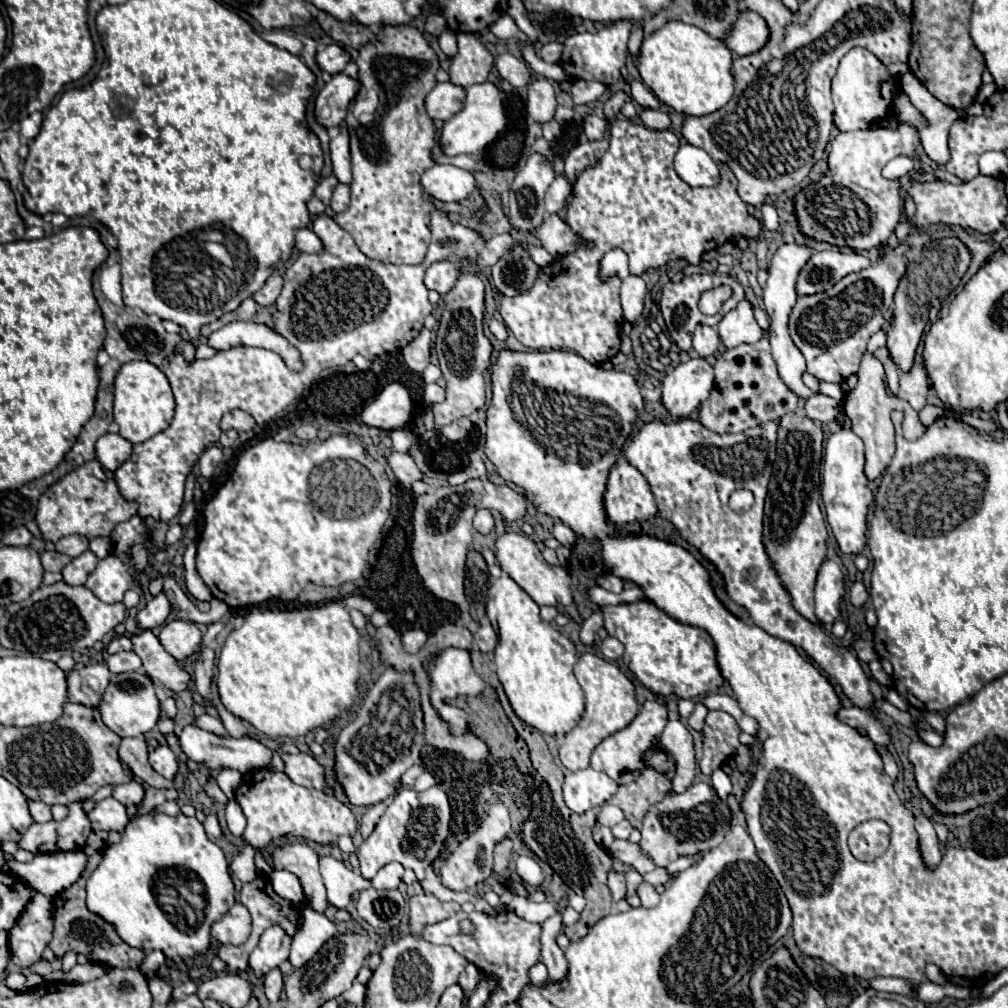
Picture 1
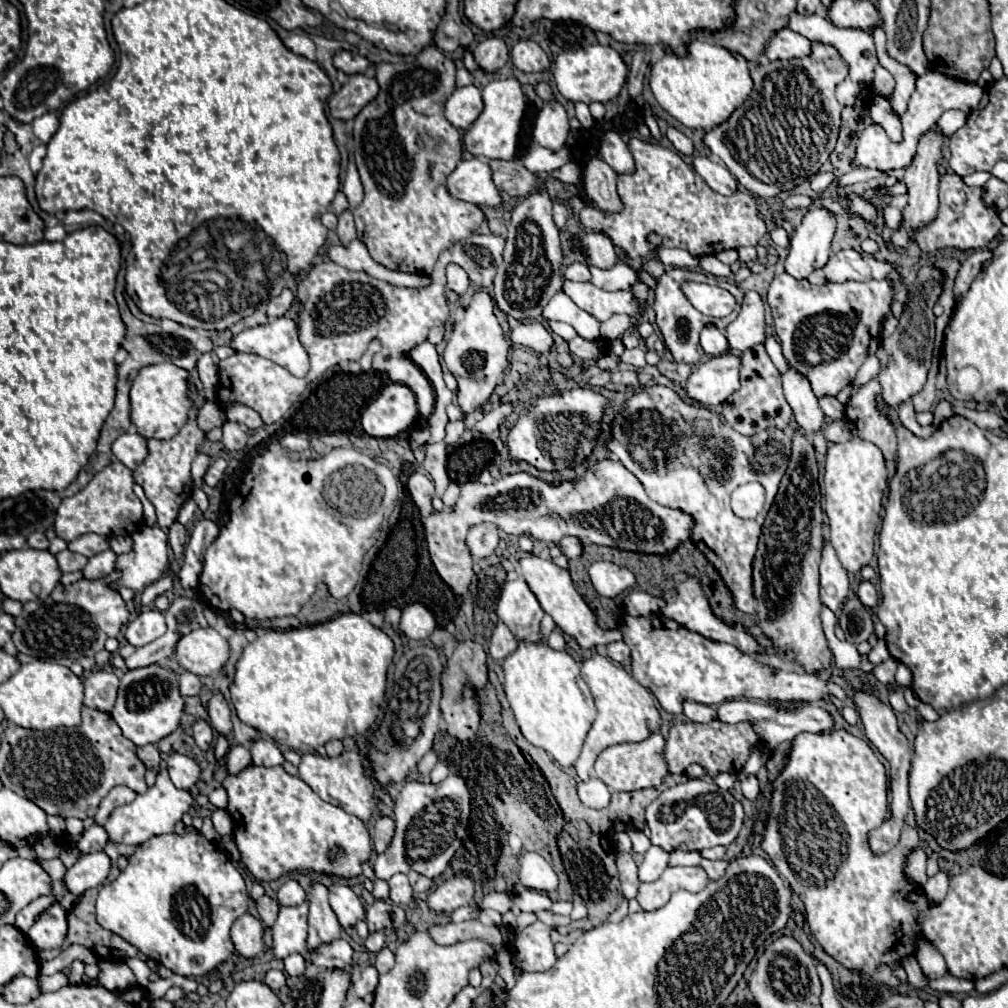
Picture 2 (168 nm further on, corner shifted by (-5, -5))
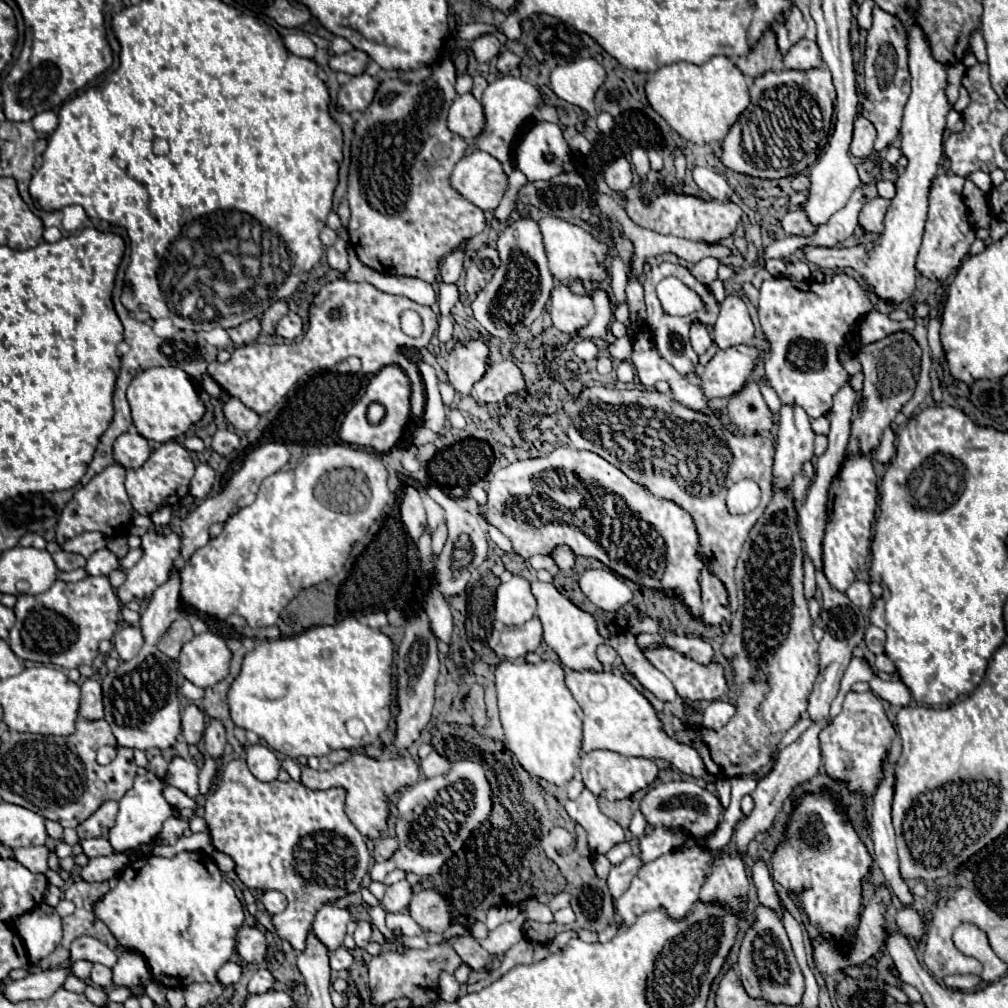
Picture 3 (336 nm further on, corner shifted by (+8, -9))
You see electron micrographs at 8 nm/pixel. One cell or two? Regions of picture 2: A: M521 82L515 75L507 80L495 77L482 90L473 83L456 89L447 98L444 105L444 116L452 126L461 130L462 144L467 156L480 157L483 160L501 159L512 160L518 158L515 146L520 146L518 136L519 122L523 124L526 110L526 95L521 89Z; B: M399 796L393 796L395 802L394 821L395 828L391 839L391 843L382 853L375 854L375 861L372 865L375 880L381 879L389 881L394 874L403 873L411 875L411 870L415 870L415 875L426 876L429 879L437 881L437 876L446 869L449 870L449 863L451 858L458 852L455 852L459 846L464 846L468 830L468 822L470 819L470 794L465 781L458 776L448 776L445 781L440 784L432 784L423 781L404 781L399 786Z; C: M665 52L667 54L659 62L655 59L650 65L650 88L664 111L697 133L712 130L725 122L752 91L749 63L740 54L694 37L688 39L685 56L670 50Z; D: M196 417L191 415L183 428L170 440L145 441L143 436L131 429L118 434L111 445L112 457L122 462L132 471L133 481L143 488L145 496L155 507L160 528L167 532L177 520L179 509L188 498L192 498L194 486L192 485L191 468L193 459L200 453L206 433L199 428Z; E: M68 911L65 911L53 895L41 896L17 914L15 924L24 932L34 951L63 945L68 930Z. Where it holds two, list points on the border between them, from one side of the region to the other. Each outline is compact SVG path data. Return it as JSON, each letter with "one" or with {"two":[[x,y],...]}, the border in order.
{"A":{"two":[[480,90],[483,107],[470,124],[461,131]]},"B":"one","C":"one","D":{"two":[[146,441],[147,453],[144,459],[131,470]]},"E":{"two":[[56,901],[51,903],[24,933]]}}

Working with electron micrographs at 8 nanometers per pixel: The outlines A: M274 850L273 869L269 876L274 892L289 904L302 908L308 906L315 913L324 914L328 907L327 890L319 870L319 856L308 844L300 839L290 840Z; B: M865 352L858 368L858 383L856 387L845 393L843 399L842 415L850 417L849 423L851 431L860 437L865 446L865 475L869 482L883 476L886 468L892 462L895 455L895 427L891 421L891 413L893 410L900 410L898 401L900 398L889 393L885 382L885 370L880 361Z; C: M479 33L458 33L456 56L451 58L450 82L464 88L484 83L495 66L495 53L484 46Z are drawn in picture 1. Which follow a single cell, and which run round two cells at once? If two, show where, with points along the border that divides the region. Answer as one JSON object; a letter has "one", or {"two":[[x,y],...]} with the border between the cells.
{"A":{"two":[[273,869],[289,870],[298,879],[303,890],[305,904]]},"B":"one","C":"one"}

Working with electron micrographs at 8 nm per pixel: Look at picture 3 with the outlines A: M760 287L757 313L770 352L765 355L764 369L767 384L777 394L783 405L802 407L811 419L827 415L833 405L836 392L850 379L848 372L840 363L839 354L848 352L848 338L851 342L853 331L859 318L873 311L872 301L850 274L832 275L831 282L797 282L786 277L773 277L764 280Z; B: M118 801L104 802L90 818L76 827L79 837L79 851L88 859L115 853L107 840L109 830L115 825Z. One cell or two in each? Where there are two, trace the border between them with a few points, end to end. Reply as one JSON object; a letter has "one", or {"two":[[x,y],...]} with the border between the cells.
{"A":"one","B":{"two":[[106,837],[90,837],[79,841]]}}

